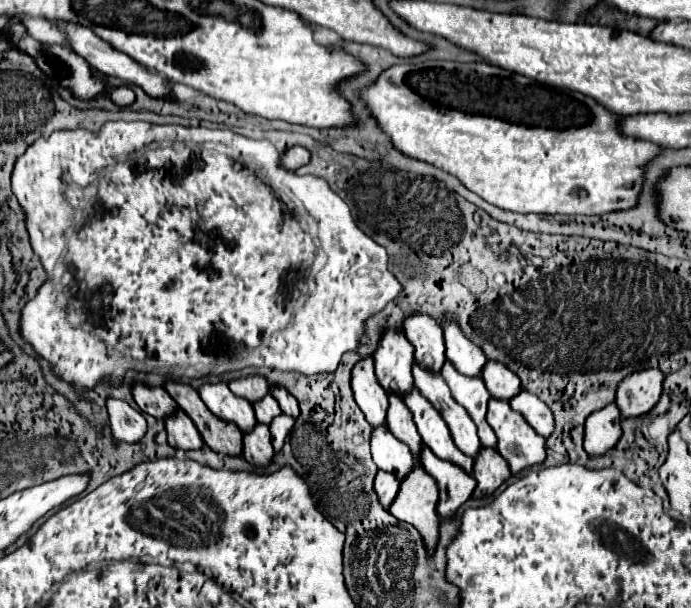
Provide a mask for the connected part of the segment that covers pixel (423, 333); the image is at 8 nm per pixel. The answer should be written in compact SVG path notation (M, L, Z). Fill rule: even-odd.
M415 314L403 322L407 340L415 348L415 360L421 368L431 372L441 372L445 364L445 338L443 330L435 324L433 318L425 314Z

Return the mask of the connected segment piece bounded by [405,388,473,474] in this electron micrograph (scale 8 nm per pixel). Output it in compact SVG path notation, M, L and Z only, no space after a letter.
M413 388L413 392L409 392L405 396L405 404L413 414L413 422L423 438L423 444L431 448L431 452L435 456L439 456L441 460L445 458L447 462L457 464L459 468L465 468L465 472L473 472L473 458L465 456L451 438L451 432L445 424L445 420L441 418L441 414L431 406L429 400L425 400L417 388Z

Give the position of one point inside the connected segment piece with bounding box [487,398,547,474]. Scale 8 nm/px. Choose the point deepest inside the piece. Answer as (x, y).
(519, 444)

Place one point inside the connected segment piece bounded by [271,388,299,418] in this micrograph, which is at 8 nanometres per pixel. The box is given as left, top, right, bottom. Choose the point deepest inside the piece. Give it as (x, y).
(288, 404)

